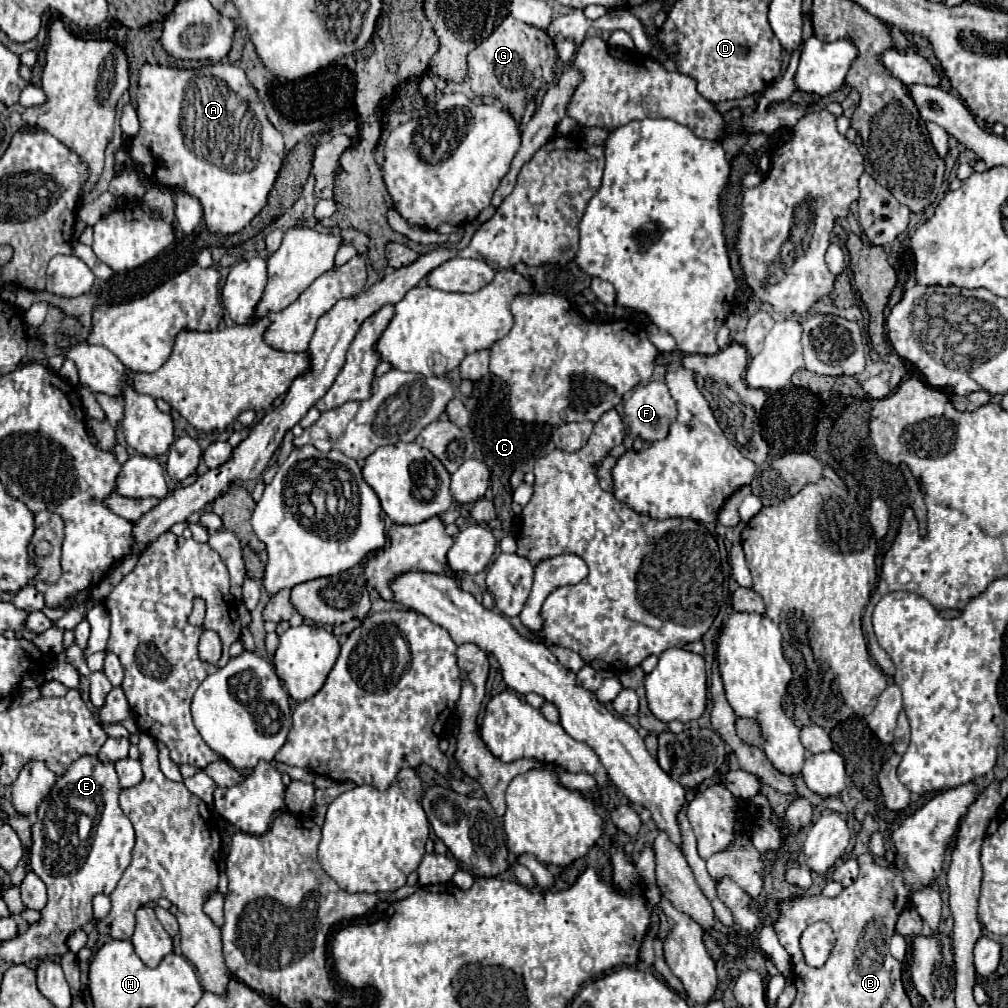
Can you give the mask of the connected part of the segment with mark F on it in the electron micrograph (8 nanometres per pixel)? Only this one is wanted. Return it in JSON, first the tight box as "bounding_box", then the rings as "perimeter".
{"bounding_box":[624,382,676,440],"perimeter":[[[664,382],[638,384],[624,402],[624,422],[628,430],[646,440],[662,440],[676,418],[676,402]]]}

